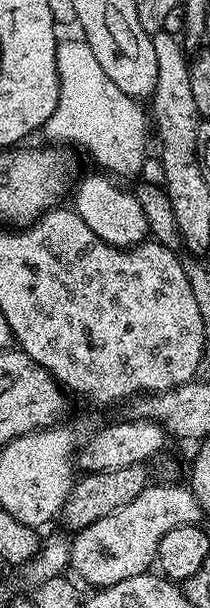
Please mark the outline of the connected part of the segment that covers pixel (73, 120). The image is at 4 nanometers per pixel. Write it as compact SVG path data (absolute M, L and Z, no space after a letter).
M61 38L56 45L56 68L58 69L58 99L54 105L54 113L44 122L42 135L45 135L47 142L52 145L64 145L69 143L72 147L77 147L80 151L85 151L90 158L96 159L97 168L111 173L113 176L136 175L144 167L144 162L148 159L148 129L150 133L150 119L137 100L132 99L110 77L106 77L106 72L102 70L102 65L98 65L98 60L94 58L94 52L90 45L85 43L83 38L76 39Z

